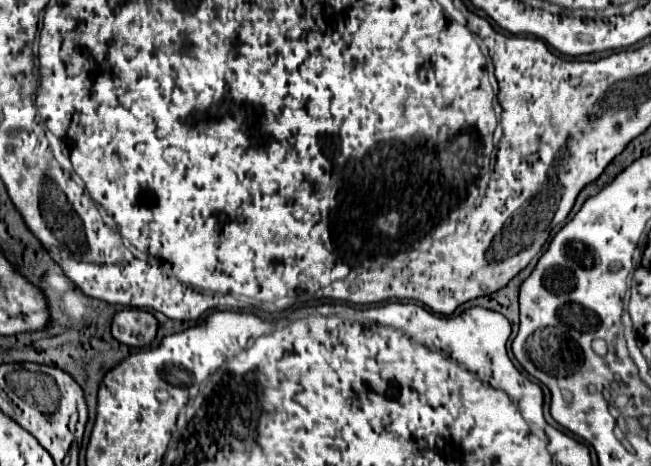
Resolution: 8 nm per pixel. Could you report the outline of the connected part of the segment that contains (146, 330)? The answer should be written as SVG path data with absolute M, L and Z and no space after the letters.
M124 309L112 321L112 335L130 347L148 347L158 333L158 319L142 309Z

